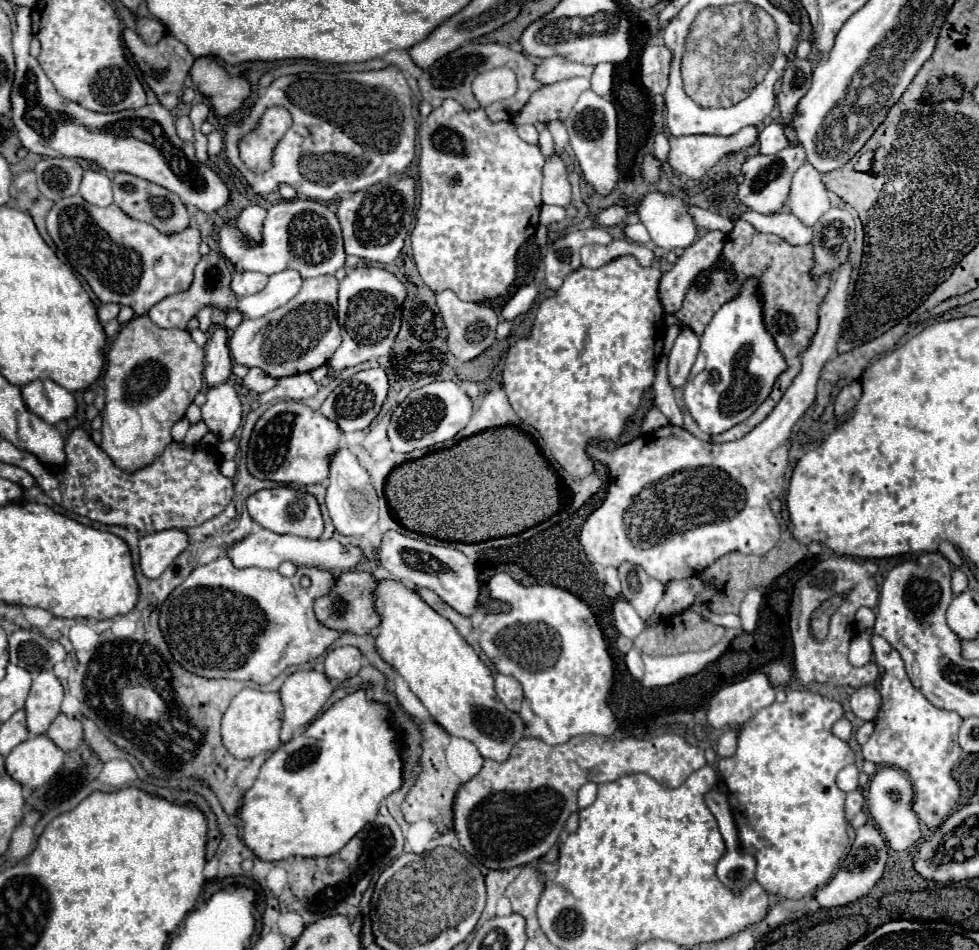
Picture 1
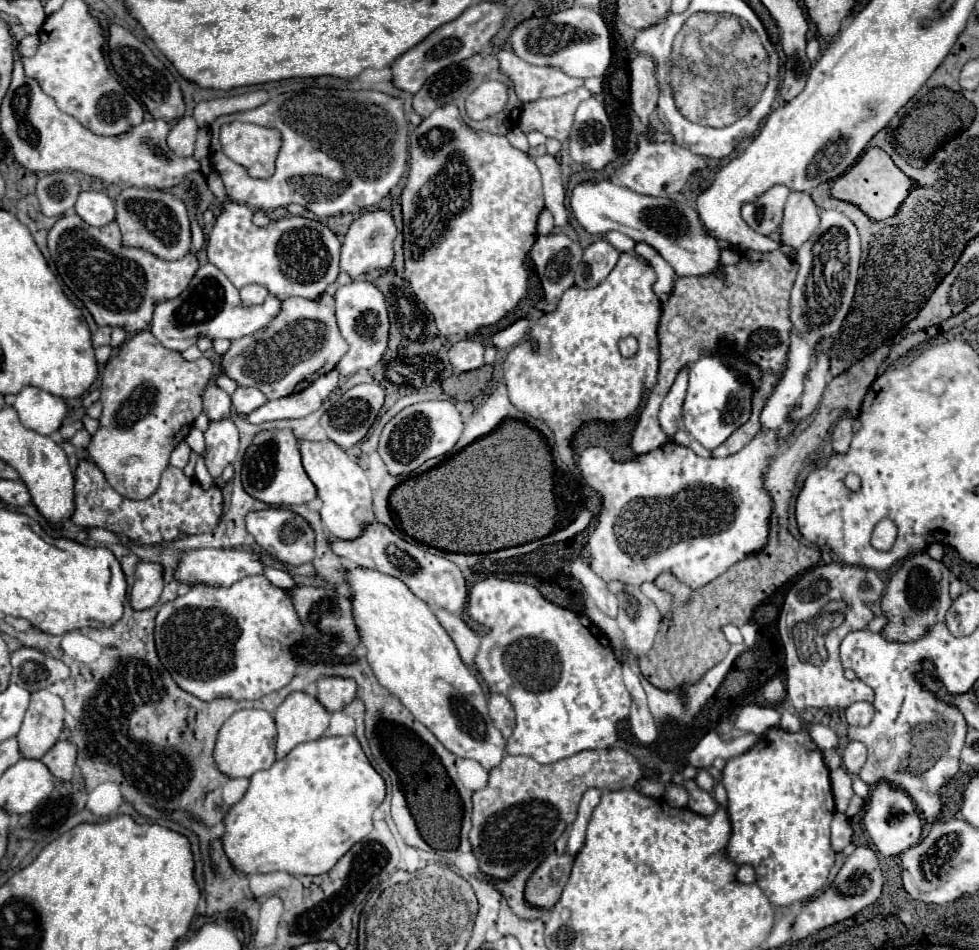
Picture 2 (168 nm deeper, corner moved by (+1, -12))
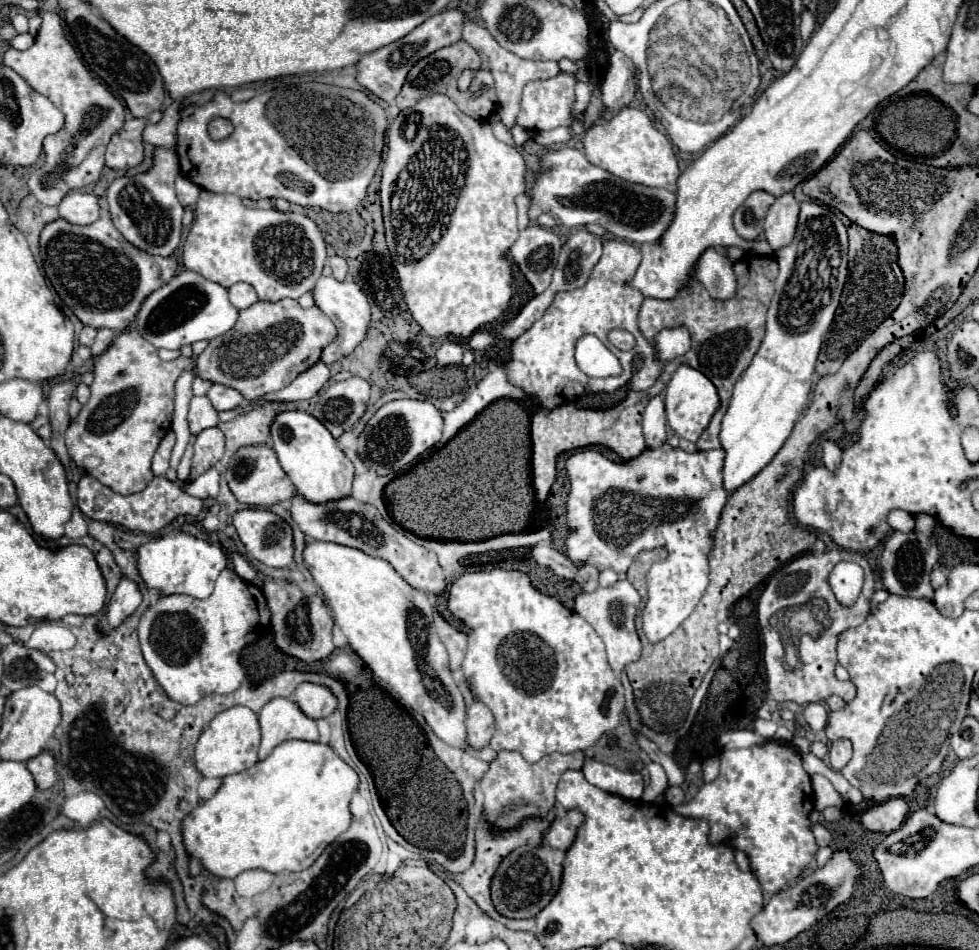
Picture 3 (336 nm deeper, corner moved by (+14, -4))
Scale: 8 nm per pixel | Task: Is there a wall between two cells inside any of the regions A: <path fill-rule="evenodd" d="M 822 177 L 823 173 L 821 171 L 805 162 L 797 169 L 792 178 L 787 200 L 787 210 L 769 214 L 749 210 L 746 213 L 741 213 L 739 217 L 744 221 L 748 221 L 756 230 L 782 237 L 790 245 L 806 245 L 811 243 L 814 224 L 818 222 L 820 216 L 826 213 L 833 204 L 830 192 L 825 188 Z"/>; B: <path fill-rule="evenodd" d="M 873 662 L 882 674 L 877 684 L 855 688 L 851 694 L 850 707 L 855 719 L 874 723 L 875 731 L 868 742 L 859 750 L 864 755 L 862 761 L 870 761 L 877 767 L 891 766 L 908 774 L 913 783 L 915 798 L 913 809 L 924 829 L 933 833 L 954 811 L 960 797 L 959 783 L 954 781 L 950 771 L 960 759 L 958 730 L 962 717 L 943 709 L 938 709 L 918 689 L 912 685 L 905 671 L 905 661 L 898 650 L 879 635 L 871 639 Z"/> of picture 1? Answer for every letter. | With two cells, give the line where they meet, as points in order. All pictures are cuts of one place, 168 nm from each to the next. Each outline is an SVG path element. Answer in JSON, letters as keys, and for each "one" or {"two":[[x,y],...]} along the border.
{"A":{"two":[[786,210],[797,216],[804,223],[812,226]]},"B":{"two":[[877,684],[880,705],[873,721]]}}

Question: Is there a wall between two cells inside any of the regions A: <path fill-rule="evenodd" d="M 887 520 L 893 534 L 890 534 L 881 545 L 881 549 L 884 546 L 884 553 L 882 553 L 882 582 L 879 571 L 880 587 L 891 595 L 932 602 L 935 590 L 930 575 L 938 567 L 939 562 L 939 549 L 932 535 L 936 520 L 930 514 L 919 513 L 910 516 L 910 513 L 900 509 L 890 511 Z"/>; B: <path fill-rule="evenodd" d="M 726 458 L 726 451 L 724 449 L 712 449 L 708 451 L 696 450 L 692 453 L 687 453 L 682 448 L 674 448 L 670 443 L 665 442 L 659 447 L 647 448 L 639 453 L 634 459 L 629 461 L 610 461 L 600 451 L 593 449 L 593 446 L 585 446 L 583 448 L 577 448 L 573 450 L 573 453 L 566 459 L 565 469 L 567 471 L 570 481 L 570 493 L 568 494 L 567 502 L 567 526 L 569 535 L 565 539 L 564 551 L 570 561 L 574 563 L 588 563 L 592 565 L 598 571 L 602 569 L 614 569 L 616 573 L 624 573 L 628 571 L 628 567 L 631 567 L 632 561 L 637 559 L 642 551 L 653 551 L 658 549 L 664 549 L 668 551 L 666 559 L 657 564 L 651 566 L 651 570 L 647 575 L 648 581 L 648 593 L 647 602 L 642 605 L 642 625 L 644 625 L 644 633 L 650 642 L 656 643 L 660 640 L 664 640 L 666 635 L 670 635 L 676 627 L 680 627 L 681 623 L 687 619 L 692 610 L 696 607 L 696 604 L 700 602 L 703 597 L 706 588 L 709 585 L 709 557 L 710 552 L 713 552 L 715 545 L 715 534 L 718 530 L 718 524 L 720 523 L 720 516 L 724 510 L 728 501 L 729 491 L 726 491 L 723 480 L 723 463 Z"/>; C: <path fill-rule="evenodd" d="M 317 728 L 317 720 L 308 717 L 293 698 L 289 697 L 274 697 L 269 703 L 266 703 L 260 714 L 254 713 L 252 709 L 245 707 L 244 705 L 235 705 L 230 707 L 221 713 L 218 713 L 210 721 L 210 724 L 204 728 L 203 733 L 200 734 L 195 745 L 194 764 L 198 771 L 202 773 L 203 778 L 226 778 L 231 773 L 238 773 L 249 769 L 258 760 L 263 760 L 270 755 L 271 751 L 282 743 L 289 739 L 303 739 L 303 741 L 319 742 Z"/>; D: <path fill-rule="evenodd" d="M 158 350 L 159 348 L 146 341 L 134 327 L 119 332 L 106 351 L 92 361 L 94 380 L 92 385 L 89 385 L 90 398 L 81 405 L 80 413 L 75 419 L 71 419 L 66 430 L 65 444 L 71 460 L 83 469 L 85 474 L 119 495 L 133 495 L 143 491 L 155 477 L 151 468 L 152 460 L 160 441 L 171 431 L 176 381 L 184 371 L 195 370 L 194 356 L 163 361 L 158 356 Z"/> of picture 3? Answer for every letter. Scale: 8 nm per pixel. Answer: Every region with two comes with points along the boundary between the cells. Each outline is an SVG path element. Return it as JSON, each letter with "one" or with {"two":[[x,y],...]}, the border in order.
{"A":{"two":[[915,516],[914,528],[910,532],[893,530]]},"B":"one","C":{"two":[[257,714],[260,730],[260,742],[257,752],[259,759]]},"D":"one"}

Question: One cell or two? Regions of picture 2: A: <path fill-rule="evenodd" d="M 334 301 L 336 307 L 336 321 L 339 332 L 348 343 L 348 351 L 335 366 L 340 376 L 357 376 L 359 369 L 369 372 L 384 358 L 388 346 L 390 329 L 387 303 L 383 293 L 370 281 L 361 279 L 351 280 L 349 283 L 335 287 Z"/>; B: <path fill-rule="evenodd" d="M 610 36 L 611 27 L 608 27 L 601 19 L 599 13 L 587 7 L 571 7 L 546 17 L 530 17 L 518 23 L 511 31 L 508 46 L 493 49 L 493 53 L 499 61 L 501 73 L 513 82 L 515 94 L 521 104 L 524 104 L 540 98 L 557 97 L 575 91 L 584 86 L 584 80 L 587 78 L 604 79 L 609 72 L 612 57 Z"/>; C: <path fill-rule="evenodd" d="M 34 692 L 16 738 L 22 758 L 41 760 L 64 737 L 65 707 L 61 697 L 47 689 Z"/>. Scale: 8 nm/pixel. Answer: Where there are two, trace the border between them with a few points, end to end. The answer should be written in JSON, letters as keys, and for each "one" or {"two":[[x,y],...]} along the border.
{"A":"one","B":{"two":[[508,45],[518,56],[532,64],[554,66],[566,74],[583,80]]},"C":"one"}

